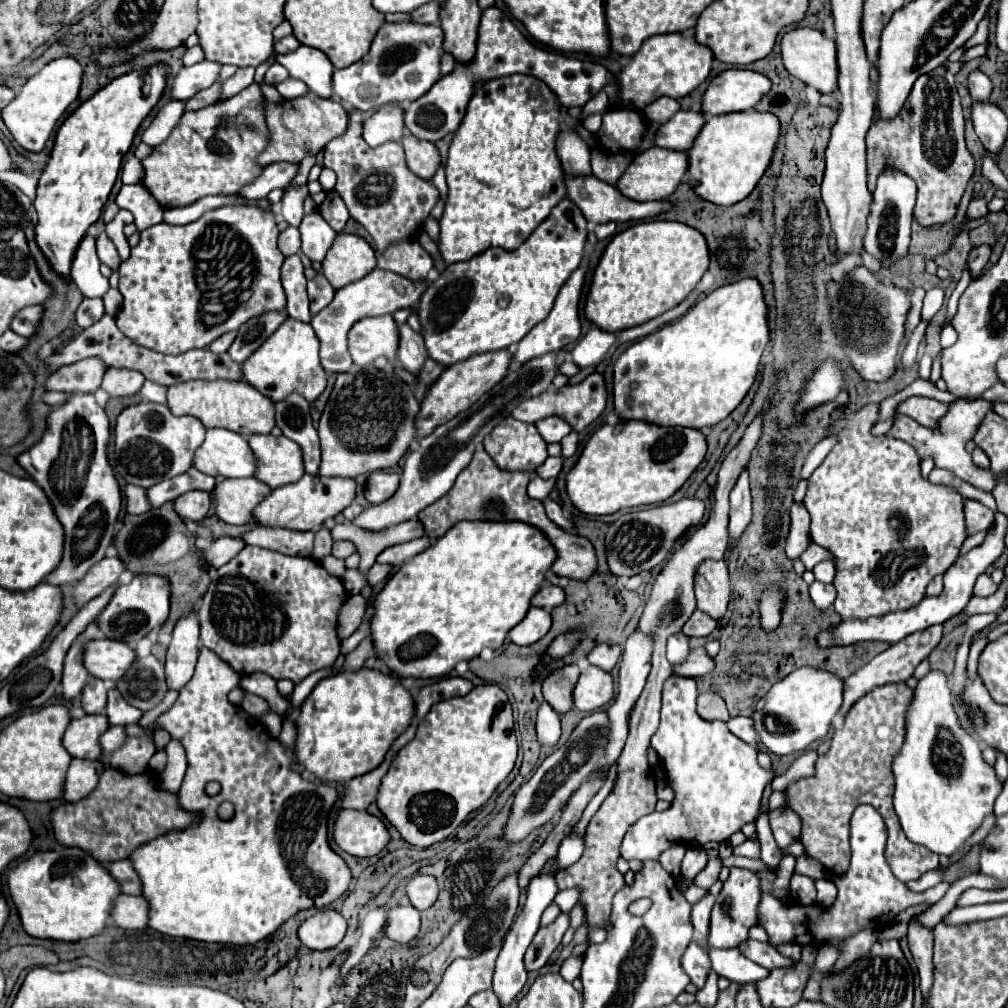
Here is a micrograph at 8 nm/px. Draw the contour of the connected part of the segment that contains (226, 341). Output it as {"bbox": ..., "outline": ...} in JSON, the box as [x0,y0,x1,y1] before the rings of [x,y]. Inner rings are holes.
{"bbox":[208,331,236,353],"outline":[[[236,331],[224,333],[224,335],[222,335],[222,337],[218,337],[216,341],[212,341],[208,349],[210,349],[210,351],[214,351],[214,353],[226,353],[226,351],[228,351],[228,347],[232,345],[234,337],[236,337]]]}

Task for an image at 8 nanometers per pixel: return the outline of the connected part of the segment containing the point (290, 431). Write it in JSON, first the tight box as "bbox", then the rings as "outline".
{"bbox":[276,395,320,475],"outline":[[[290,395],[288,399],[276,403],[276,425],[288,439],[302,447],[306,473],[316,475],[320,469],[320,439],[312,425],[308,407],[310,405],[302,395]]]}

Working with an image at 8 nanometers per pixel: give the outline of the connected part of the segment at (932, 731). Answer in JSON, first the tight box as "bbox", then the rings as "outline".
{"bbox":[892,671,1002,857],"outline":[[[930,671],[918,681],[908,707],[906,741],[894,757],[892,773],[896,779],[894,809],[906,837],[938,855],[950,857],[962,851],[984,817],[992,813],[1002,781],[982,759],[978,741],[960,729],[946,673]]]}

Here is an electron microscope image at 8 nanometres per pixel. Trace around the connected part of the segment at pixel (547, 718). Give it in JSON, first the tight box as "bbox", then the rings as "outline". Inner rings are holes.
{"bbox":[536,703,560,745],"outline":[[[542,703],[538,709],[536,731],[540,745],[556,745],[560,739],[560,719],[548,703]]]}

